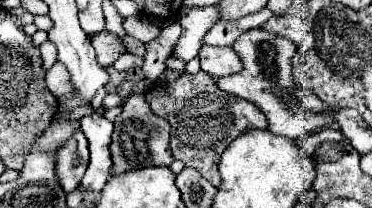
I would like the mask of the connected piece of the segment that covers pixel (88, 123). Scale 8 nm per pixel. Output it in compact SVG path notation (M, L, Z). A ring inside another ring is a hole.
M90 113L80 119L82 131L90 143L90 165L80 181L80 185L88 191L102 191L106 181L110 179L110 135L112 121L108 121L100 113Z

